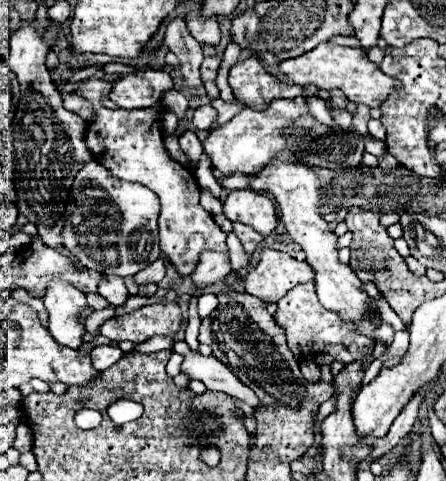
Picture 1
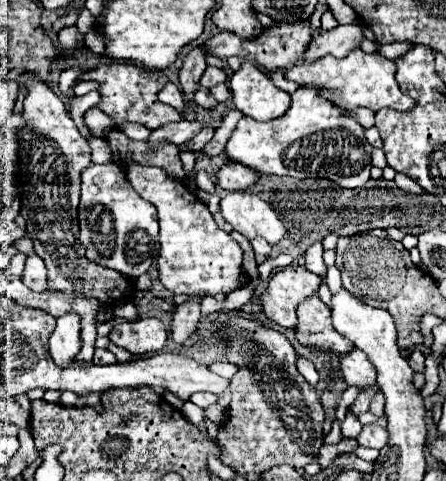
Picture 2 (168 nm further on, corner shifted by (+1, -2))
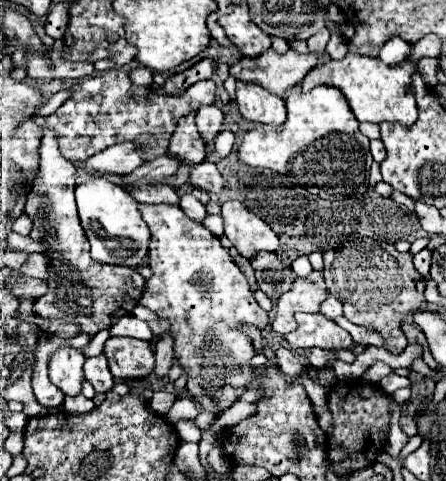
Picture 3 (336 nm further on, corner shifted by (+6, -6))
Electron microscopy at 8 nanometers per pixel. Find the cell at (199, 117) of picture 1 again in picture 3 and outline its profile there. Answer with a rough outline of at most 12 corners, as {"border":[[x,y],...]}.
{"border":[[115,144],[85,162],[89,174],[129,174],[141,166],[145,146]]}

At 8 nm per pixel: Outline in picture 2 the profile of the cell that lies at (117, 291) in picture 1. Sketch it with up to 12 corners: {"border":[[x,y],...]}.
{"border":[[132,302],[116,306],[114,316],[138,320],[138,310]]}

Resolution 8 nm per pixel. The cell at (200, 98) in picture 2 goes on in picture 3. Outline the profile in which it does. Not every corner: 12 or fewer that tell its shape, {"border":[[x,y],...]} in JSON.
{"border":[[213,106],[197,110],[197,128],[205,142],[221,132],[223,112]]}

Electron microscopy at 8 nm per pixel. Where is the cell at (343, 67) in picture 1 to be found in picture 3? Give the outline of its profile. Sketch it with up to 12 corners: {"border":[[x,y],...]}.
{"border":[[347,52],[313,68],[301,90],[343,92],[359,122],[417,120],[415,64]]}

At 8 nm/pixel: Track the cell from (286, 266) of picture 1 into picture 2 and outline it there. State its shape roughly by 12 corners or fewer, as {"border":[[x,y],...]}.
{"border":[[304,266],[276,270],[260,304],[268,320],[296,328],[296,308],[322,278]]}

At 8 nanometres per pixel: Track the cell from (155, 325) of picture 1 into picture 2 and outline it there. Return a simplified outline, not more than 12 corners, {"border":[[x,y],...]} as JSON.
{"border":[[158,318],[116,324],[108,338],[130,354],[162,350]]}

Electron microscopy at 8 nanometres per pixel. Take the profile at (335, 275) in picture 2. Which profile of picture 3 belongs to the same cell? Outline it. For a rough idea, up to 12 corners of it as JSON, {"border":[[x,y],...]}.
{"border":[[333,294],[321,304],[321,314],[335,320],[341,312],[341,302]]}

